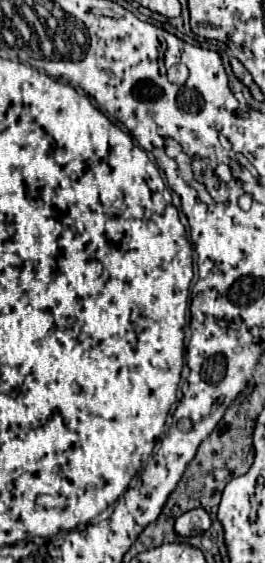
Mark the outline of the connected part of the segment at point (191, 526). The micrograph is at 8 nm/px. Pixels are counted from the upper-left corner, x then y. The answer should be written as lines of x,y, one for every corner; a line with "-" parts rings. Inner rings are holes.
202,508
182,514
174,524
174,530
178,536
200,536
208,528
210,528
210,516

